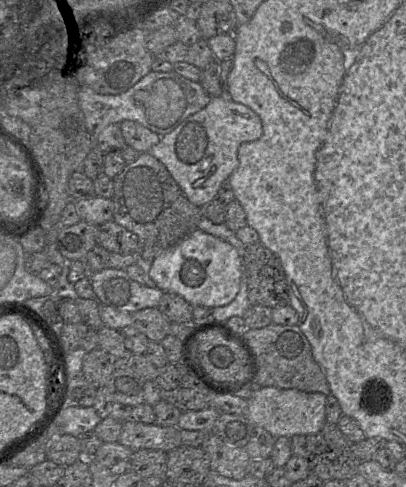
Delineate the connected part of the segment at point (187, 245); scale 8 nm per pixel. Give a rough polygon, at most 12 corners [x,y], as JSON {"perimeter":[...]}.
{"perimeter":[[195,229],[152,261],[156,288],[191,306],[230,304],[242,258]]}

